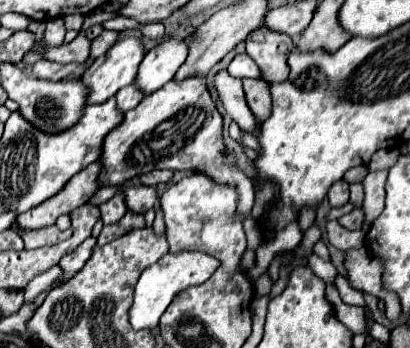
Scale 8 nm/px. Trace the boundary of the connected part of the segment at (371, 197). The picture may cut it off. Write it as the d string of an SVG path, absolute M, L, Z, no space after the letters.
M379 170L379 172L369 172L363 180L363 188L365 188L365 200L363 200L365 222L363 222L363 230L369 230L371 222L383 210L383 204L385 204L385 178L387 178L387 170Z

